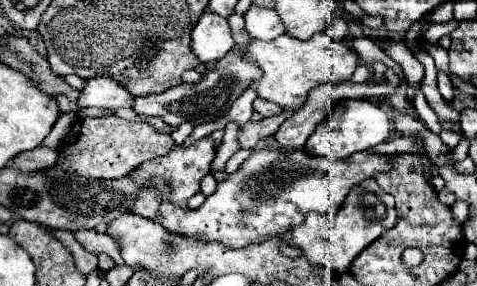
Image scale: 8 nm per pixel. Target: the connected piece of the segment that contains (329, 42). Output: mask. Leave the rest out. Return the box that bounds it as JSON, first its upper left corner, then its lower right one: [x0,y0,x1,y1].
[245,31,359,109]

